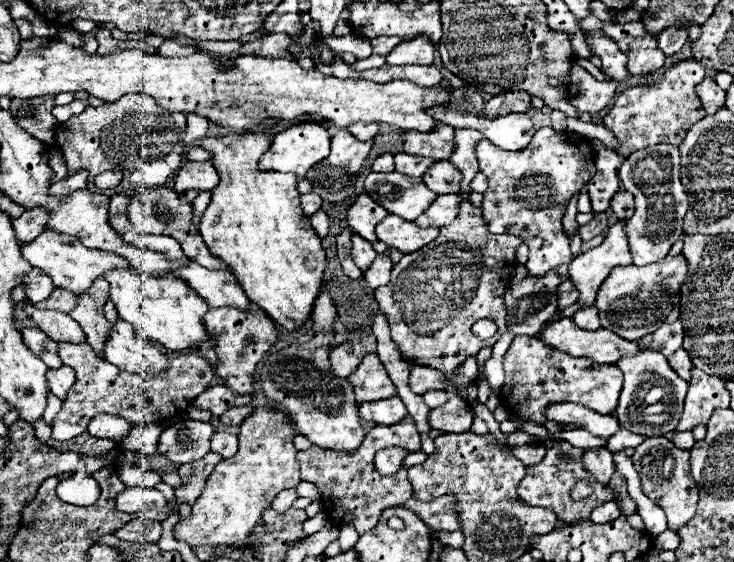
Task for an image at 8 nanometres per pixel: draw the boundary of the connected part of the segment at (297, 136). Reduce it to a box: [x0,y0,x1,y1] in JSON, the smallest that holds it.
[259,122,329,178]

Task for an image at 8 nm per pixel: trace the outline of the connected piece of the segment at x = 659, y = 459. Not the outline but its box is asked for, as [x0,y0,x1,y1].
[633,436,699,532]

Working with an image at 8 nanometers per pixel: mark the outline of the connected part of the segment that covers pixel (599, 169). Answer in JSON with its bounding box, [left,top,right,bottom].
[587,140,626,214]

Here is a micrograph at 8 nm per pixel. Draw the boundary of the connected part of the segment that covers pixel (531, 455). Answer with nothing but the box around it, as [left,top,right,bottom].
[511,446,545,466]

